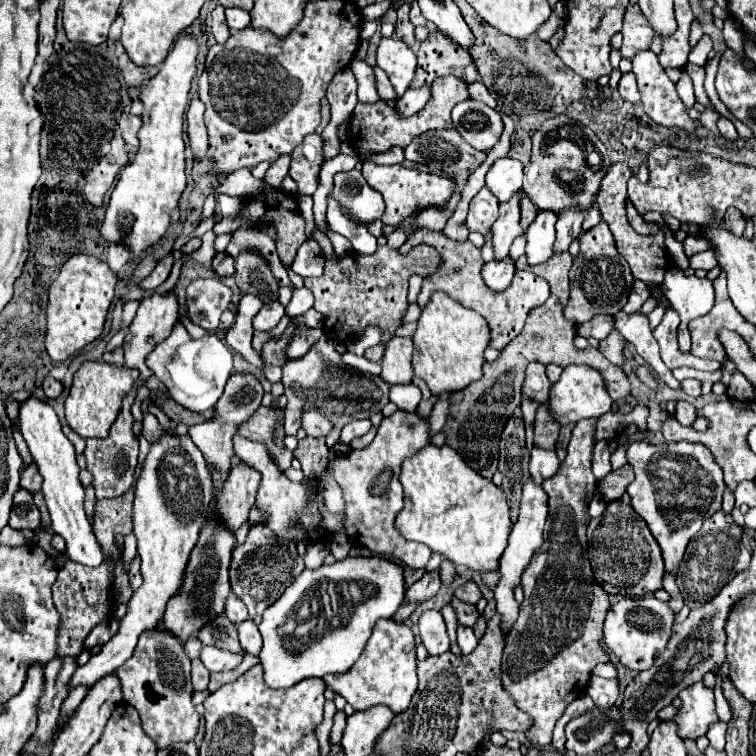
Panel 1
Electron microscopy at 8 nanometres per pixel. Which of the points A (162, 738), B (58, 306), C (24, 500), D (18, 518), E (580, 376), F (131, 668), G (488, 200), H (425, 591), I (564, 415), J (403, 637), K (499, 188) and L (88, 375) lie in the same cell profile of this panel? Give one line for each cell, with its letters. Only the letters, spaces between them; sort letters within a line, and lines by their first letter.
A F
B
C D
E I
G
H
J
K
L

